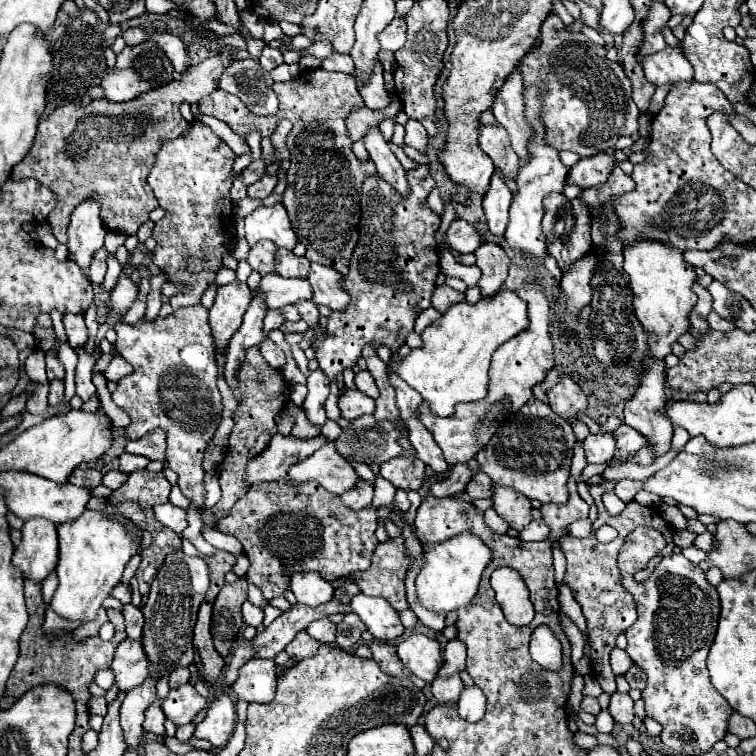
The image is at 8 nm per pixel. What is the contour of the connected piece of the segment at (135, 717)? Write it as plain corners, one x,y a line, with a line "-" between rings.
150,677
142,685
130,689
126,693
126,699
122,701
120,721
122,721
122,729
124,729
124,741
126,741
128,749
132,749
132,751
136,751
142,743
144,711
154,701
156,701
156,681
152,681

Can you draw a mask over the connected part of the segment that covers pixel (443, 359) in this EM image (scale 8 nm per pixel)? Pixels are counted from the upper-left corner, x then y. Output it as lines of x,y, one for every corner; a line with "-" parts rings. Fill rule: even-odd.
506,287
490,297
482,297
474,305
466,301
452,305
424,329
424,347
412,349
412,353
398,363
398,375
430,403
432,413
452,417
456,403
478,401
486,395
492,353
502,343
528,329
526,307
528,305

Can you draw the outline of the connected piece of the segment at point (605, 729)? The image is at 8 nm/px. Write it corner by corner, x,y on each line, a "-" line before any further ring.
602,709
602,711
596,715
596,729
598,729
600,733
610,733
612,727
614,727
614,719
612,719
610,711
608,711
608,709

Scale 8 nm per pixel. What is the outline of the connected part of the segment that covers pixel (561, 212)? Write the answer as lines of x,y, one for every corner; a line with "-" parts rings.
550,193
544,199
544,217
542,217
542,235
546,239
548,253
558,261
558,267
566,271
570,263
582,259
592,245
590,223
592,215
588,205
582,199
568,199
564,193

